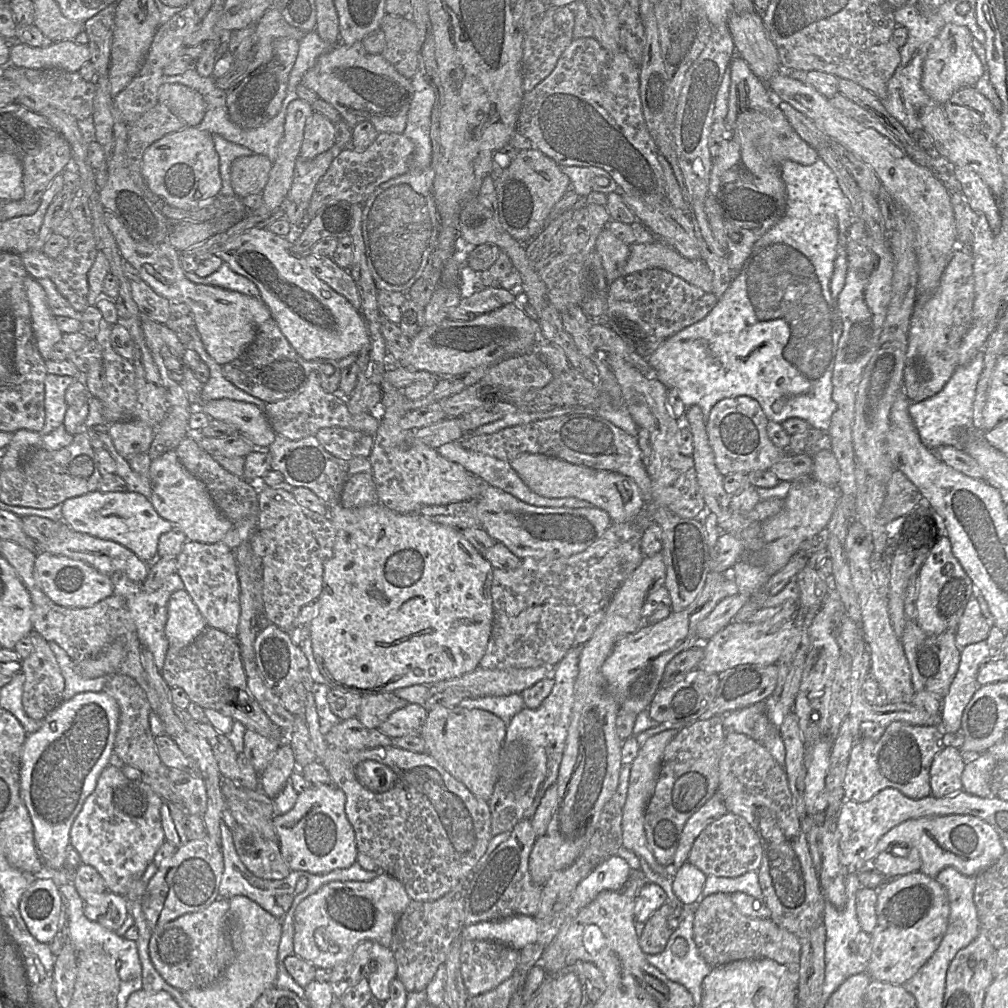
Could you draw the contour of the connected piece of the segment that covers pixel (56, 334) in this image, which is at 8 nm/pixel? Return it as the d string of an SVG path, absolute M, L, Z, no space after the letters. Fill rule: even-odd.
M27 275L24 286L30 305L32 329L41 357L47 361L53 346L62 338L56 317L52 314L46 293L36 279Z

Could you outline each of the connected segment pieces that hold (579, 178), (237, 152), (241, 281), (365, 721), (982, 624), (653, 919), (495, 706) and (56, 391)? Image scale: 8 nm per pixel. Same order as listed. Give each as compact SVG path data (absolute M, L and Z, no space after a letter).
M560 166L562 172L570 179L571 189L579 197L585 197L592 192L608 195L618 191L618 185L605 170L594 166Z
M212 134L215 150L219 156L219 171L221 177L220 195L236 196L231 184L232 162L242 156L251 156L253 151L249 148L230 142L218 134Z
M223 262L217 271L207 277L199 277L195 272L184 272L184 275L196 284L216 286L248 296L260 297L258 287L248 278L234 272L226 262Z
M394 692L364 694L357 718L368 730L378 729L391 713L407 704L406 700L396 696Z
M975 596L967 603L964 613L955 629L955 642L960 649L973 643L986 640L993 623L983 614Z
M669 901L664 903L646 921L644 931L639 938L640 947L646 955L659 954L666 948L673 931L668 926L672 906Z
M517 693L507 696L466 698L458 706L470 710L489 711L501 718L506 724L525 707L521 694Z
M46 375L44 389L45 423L42 430L38 432L41 436L49 434L63 424L68 409L65 392L75 381L77 379L71 376Z

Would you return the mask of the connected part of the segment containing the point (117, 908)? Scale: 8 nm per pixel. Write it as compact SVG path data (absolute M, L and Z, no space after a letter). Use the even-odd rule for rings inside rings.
M109 891L84 902L85 917L112 932L123 925L129 913L130 904L126 897Z

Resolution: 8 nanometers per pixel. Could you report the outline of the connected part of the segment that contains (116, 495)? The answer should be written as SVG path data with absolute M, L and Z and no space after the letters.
M97 490L67 499L61 505L63 521L73 530L117 542L134 552L143 562L158 556L160 536L170 532L174 526L157 513L150 499L137 492Z

